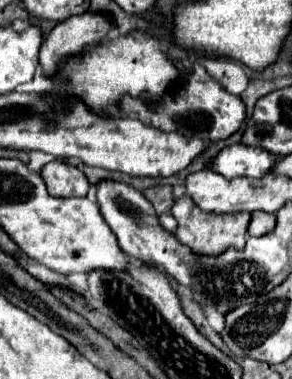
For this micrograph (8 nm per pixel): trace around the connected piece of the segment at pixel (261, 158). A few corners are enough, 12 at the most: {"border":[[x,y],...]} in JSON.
{"border":[[234,144],[220,150],[208,170],[224,178],[262,178],[276,158]]}

